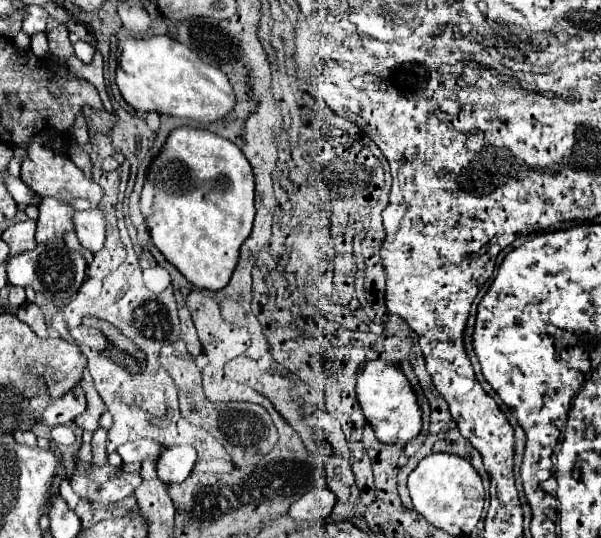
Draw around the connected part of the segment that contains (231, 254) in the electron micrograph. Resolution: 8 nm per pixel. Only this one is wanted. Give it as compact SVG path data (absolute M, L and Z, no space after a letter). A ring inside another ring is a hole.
M174 129L150 165L140 211L156 249L196 287L220 291L238 263L238 249L252 231L254 175L244 153L206 129Z

